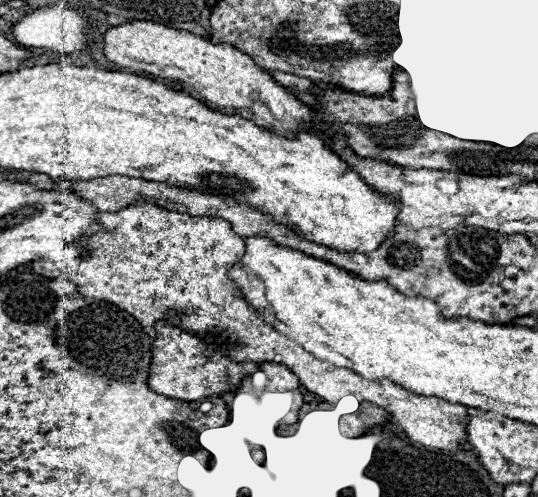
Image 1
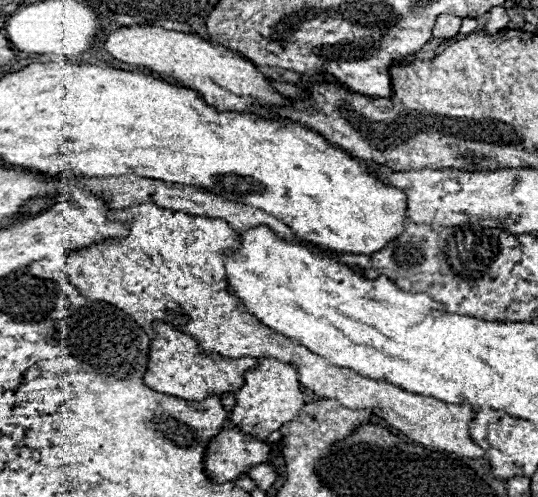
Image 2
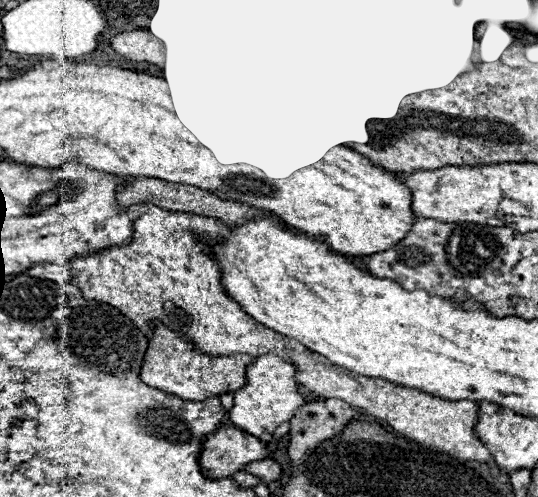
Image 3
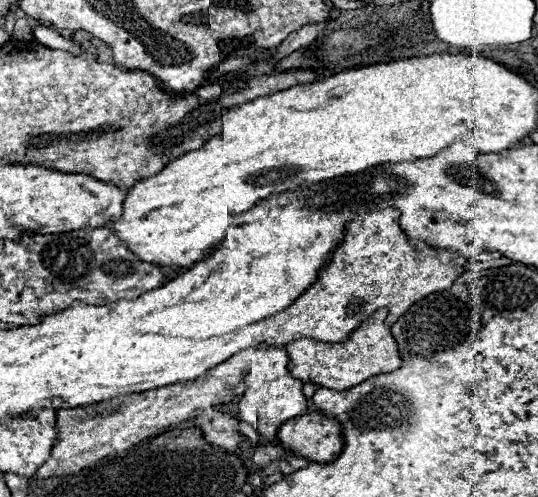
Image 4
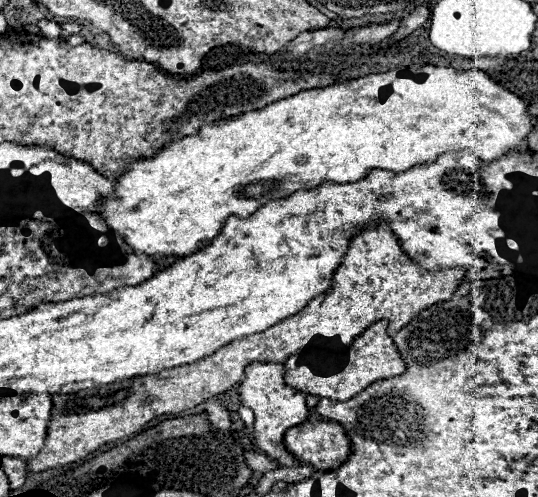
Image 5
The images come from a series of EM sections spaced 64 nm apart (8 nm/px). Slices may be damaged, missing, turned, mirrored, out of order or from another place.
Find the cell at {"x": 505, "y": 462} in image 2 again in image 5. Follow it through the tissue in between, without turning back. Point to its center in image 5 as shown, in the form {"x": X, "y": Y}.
{"x": 18, "y": 428}

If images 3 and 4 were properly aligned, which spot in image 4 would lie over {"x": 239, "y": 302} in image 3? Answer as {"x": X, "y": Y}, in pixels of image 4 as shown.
{"x": 297, "y": 291}

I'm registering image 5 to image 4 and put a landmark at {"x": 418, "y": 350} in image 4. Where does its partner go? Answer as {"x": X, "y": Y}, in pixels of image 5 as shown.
{"x": 419, "y": 361}

